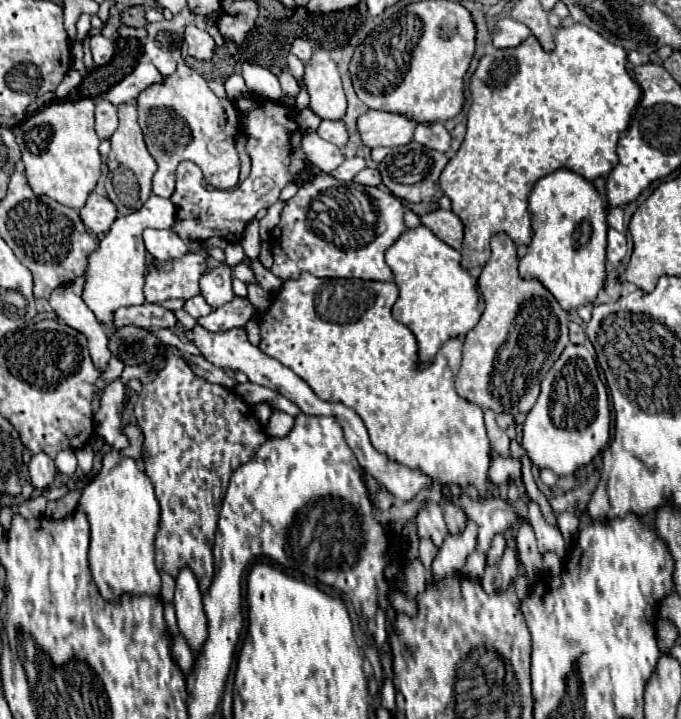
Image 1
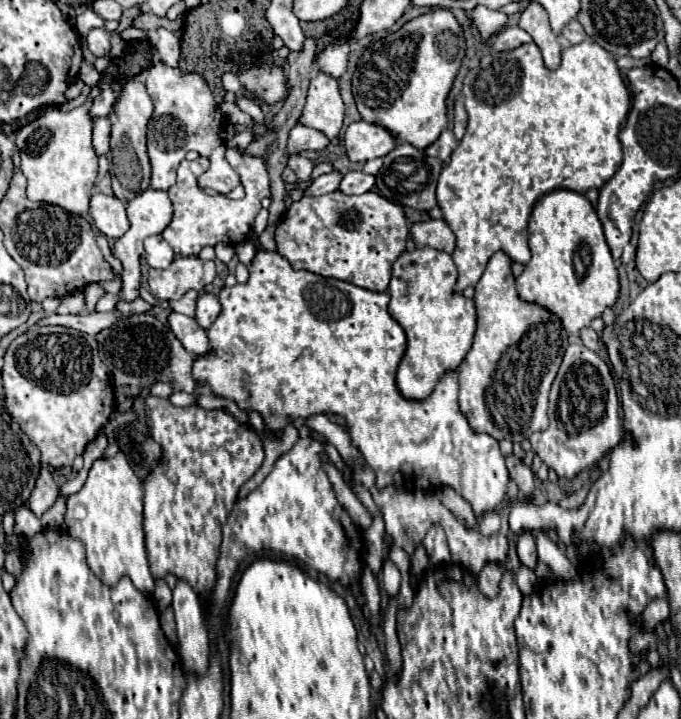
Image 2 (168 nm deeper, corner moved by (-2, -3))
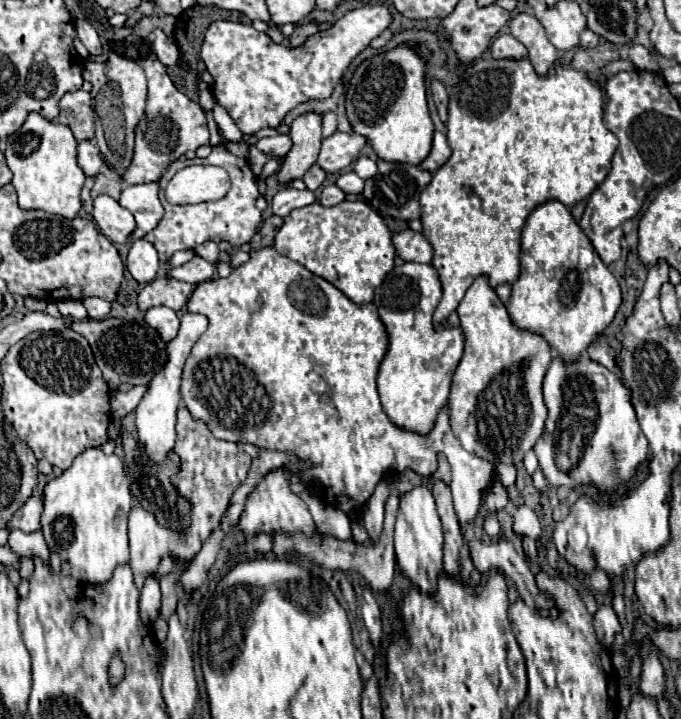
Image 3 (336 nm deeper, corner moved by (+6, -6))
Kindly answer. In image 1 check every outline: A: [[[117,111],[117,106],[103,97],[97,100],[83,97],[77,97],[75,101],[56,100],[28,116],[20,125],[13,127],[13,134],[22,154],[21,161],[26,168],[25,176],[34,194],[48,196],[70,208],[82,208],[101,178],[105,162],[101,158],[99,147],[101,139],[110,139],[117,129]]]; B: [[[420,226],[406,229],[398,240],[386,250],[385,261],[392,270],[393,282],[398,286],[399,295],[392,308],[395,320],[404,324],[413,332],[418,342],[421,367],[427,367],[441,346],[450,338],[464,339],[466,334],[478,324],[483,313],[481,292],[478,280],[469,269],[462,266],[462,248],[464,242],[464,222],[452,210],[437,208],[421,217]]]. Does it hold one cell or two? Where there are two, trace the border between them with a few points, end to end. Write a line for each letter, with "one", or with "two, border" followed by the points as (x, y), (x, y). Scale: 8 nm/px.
A: two, border (96, 100), (94, 102), (94, 131), (101, 138)
B: two, border (421, 224), (427, 225), (441, 239), (460, 251)

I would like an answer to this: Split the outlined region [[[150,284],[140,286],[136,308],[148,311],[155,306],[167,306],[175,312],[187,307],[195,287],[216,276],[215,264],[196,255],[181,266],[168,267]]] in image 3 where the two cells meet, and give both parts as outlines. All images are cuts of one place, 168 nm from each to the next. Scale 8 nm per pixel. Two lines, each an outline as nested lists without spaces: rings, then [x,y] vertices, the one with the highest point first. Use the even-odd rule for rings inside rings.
[[[198,255],[194,256],[189,262],[178,266],[178,268],[168,267],[166,269],[168,272],[164,270],[163,275],[168,279],[186,282],[195,287],[216,276],[215,264],[210,264]]]
[[[160,275],[150,284],[140,286],[136,308],[144,312],[155,306],[167,306],[175,312],[180,312],[187,307],[194,290],[195,286],[192,284]]]

